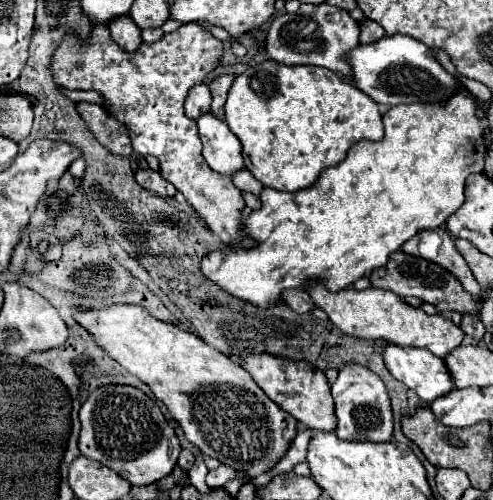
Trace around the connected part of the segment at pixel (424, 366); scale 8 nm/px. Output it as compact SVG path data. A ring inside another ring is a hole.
M388 343L384 347L384 363L394 379L402 381L408 389L416 391L426 403L442 397L454 389L446 365L440 357L434 357L426 349L400 347Z

